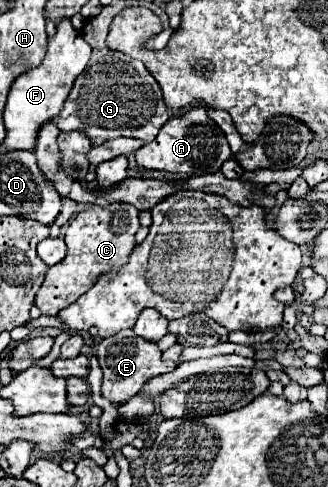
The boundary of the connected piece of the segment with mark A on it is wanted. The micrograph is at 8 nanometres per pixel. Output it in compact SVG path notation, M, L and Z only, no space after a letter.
M196 107L182 117L172 117L162 127L158 137L146 143L136 151L136 163L142 169L158 169L168 173L186 173L186 175L206 175L220 169L218 165L232 159L232 151L228 147L222 129L206 115L204 107Z

